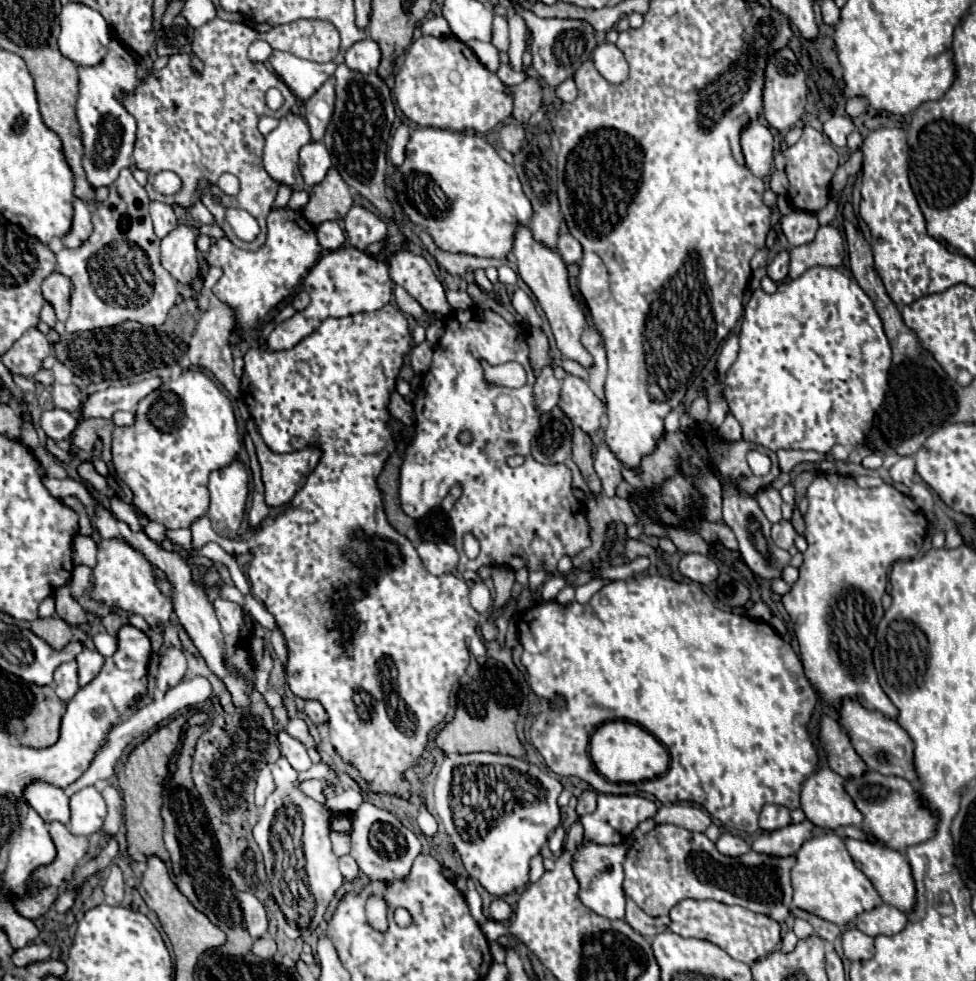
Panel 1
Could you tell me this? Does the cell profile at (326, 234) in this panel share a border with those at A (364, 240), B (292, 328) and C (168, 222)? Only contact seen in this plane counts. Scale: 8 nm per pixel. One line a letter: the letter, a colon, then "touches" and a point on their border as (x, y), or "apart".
A: touches (344, 232)
B: touches (338, 248)
C: apart

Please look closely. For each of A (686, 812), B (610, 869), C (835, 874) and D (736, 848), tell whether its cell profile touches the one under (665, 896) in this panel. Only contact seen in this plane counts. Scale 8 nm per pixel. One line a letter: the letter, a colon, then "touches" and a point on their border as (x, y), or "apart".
A: touches (681, 826)
B: touches (624, 872)
C: touches (791, 883)
D: touches (726, 854)

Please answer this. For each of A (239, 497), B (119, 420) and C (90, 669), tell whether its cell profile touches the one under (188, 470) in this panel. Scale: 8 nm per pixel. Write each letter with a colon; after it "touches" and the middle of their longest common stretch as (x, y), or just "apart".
A: touches (208, 481)
B: touches (128, 425)
C: apart

